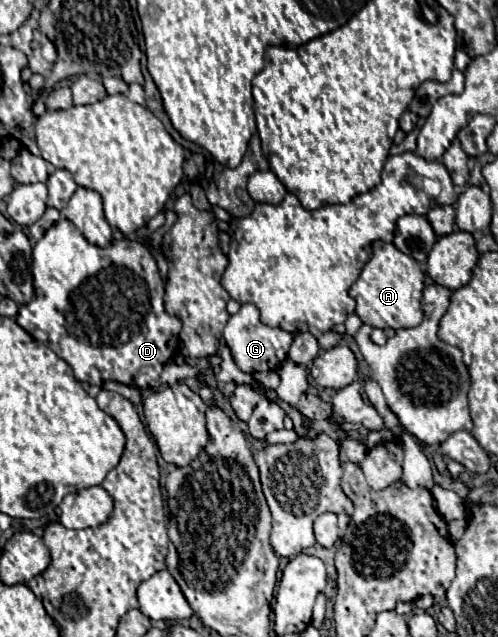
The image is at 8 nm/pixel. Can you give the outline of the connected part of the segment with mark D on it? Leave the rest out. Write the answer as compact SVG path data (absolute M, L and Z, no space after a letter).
M60 219L34 245L32 277L34 299L20 305L16 323L64 359L78 381L98 387L102 387L104 381L116 381L140 391L160 385L164 365L176 355L182 323L164 309L164 283L158 275L156 259L146 245L122 239L108 247L96 247L88 243L68 219Z

